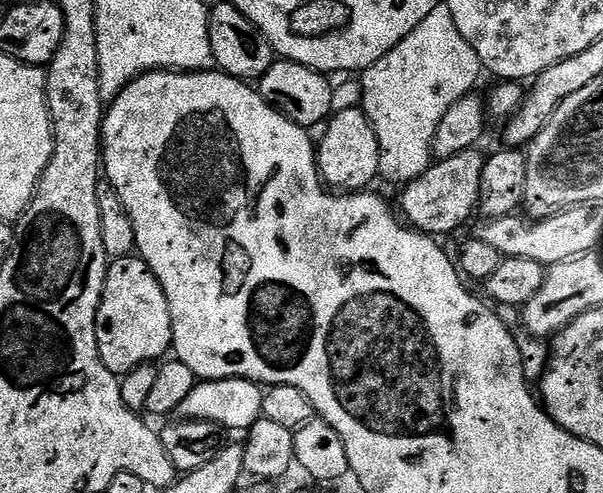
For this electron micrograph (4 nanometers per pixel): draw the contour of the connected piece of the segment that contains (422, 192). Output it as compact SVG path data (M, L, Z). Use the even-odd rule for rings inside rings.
M473 149L458 153L449 159L433 162L422 177L407 184L400 195L400 207L403 218L417 231L426 235L441 237L456 231L468 218L477 214L480 206L480 190L482 189L482 169L485 156Z

